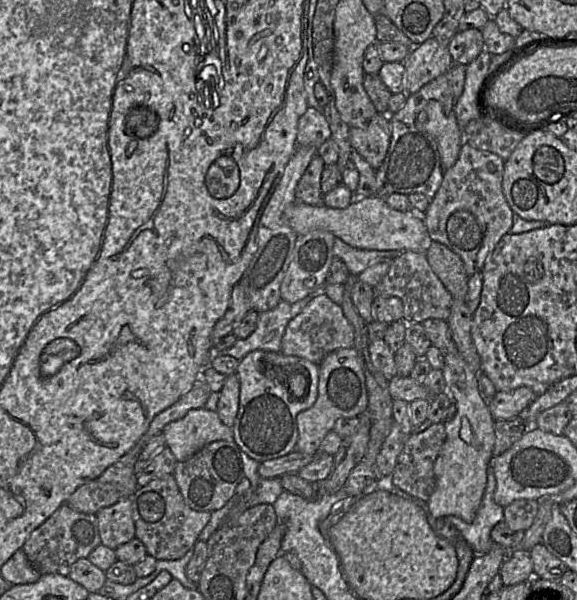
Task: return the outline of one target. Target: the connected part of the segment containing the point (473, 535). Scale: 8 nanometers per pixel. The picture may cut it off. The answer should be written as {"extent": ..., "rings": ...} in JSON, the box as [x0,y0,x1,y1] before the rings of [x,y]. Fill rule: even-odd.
{"extent":[444,466,504,556],"rings":[[[489,466],[486,487],[474,520],[467,523],[456,516],[444,517],[458,529],[461,537],[470,545],[475,556],[486,554],[496,544],[491,538],[491,530],[504,519],[504,507],[496,504],[493,498],[495,487],[496,479]]]}

